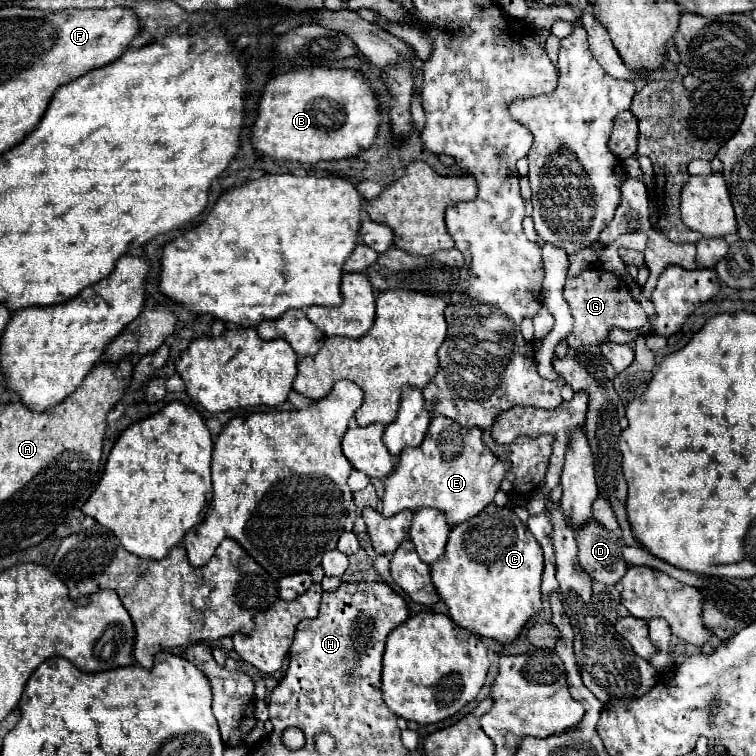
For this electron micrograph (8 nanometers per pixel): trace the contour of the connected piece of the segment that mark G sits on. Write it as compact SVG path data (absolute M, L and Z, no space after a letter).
M588 269L588 271L582 271L582 275L578 275L578 277L566 279L564 299L570 305L570 311L574 317L574 329L564 339L568 343L568 347L602 345L608 341L608 335L614 327L622 329L622 331L638 331L648 321L640 303L636 303L632 299L630 291L622 283L622 279L610 271Z

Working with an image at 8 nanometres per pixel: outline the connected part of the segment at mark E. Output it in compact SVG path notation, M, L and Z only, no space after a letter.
M442 415L434 417L422 445L416 449L404 449L396 469L386 477L382 515L392 517L404 509L418 511L434 507L446 515L446 521L452 527L478 515L494 501L494 495L508 471L508 463L496 459L480 437L482 433L478 427L466 429Z

